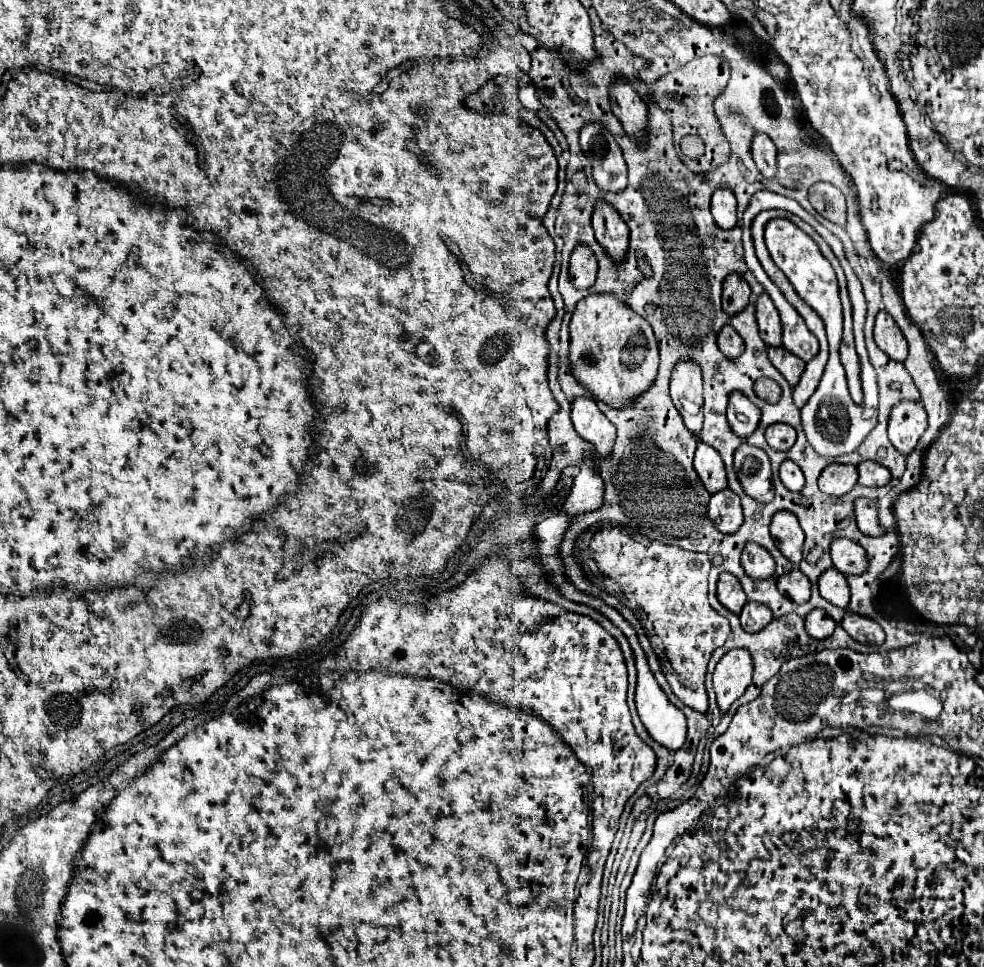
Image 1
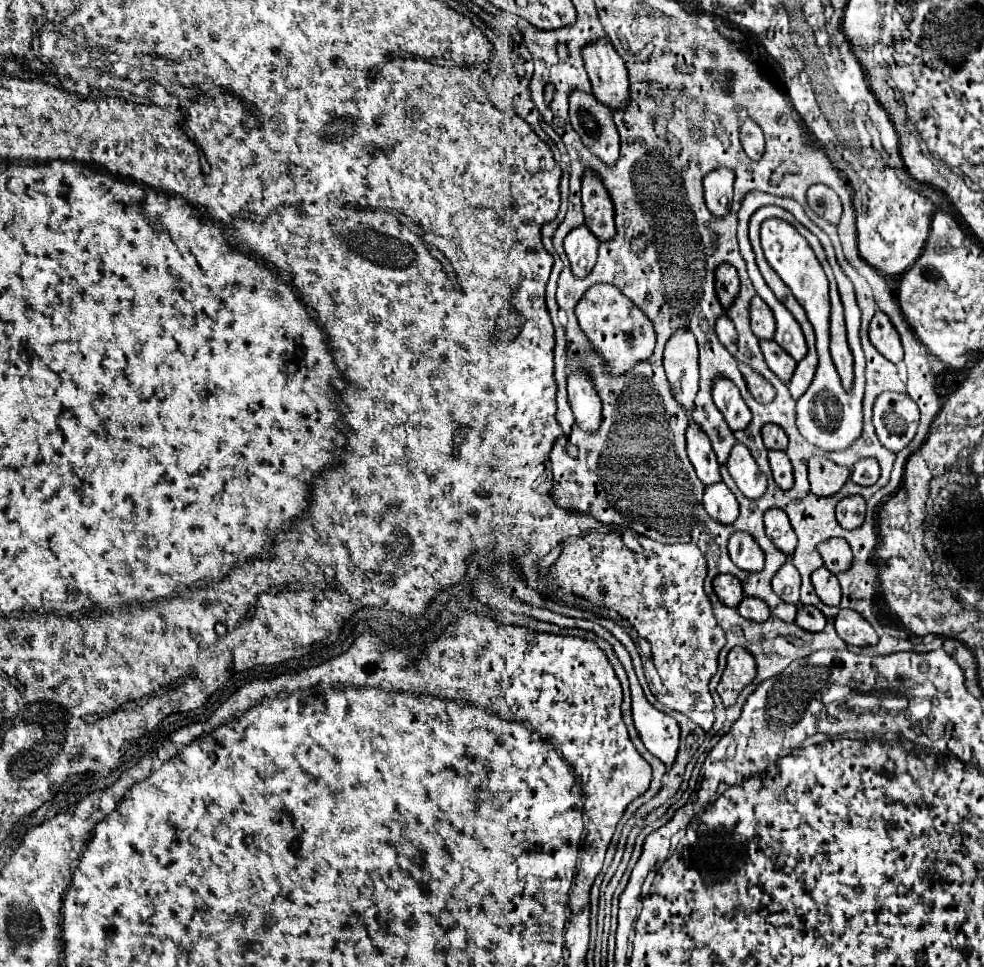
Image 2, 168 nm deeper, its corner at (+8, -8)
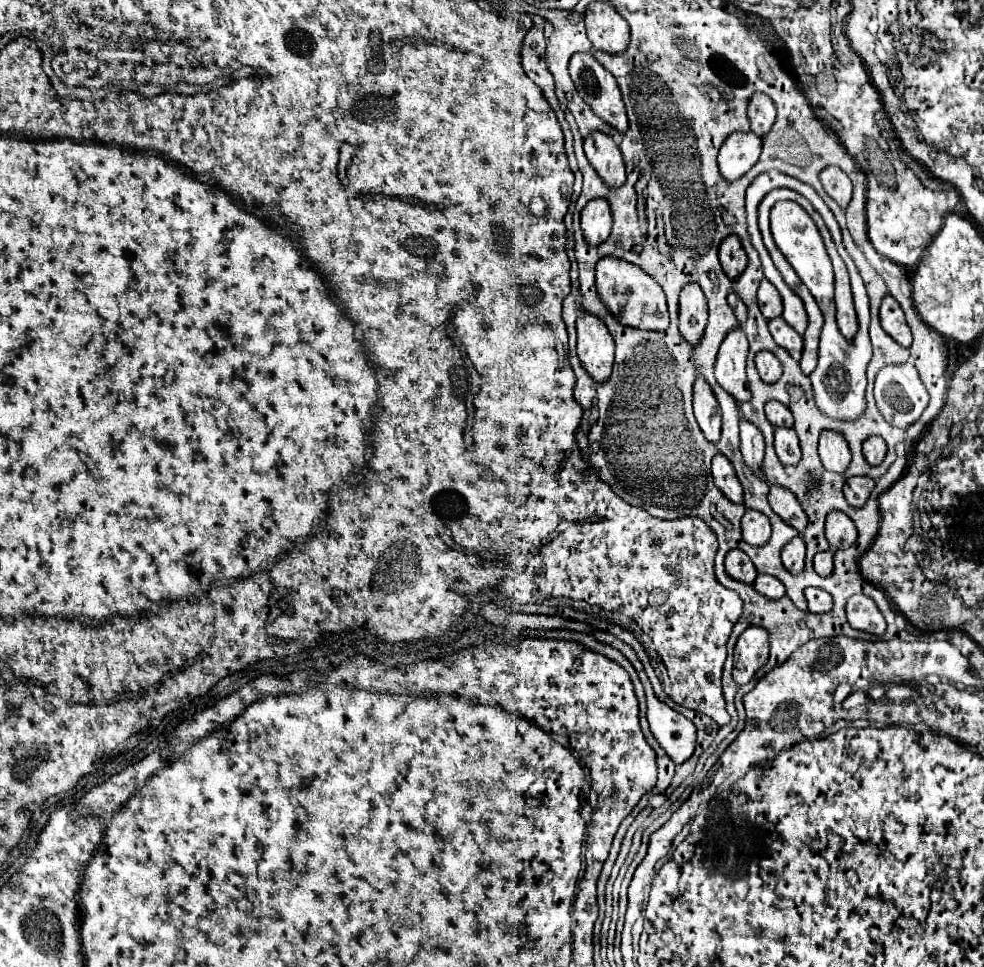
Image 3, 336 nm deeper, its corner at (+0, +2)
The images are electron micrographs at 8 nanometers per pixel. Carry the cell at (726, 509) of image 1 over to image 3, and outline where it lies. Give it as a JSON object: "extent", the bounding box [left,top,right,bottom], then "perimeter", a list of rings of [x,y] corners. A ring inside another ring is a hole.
{"extent":[712,455,744,503],"perimeter":[[[716,455],[712,459],[712,477],[714,485],[732,501],[732,503],[744,503],[744,491],[742,485],[734,473],[732,463],[724,455]]]}

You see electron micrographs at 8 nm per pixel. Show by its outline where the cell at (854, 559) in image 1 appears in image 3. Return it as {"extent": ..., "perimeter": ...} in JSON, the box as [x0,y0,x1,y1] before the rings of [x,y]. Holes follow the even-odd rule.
{"extent":[826,511,856,551],"perimeter":[[[832,511],[826,519],[826,539],[832,551],[848,549],[856,543],[856,527],[846,513]]]}

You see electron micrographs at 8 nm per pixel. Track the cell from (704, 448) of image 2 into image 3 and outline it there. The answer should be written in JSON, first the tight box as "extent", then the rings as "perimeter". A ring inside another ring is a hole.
{"extent":[694,377,720,443],"perimeter":[[[702,377],[694,383],[694,417],[704,437],[710,443],[716,443],[720,439],[720,409],[712,389]]]}

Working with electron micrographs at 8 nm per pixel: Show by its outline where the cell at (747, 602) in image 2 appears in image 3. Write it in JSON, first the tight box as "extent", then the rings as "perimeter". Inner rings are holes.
{"extent":[754,575,784,599],"perimeter":[[[758,575],[756,581],[754,581],[754,589],[768,599],[784,597],[784,585],[772,575]]]}

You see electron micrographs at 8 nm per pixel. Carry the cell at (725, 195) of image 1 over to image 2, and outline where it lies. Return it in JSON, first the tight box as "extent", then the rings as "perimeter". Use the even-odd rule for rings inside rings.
{"extent":[704,167,734,217],"perimeter":[[[728,167],[710,171],[704,177],[706,205],[716,217],[724,217],[728,213],[730,201],[732,201],[732,185],[734,185],[734,175],[732,175],[732,169]]]}

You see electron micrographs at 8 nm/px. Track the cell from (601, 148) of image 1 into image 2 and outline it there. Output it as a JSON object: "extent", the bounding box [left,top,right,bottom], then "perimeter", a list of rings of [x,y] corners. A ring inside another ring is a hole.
{"extent":[570,91,620,165],"perimeter":[[[572,91],[570,121],[584,145],[606,165],[614,165],[620,151],[620,137],[608,105],[600,103],[590,91]]]}

